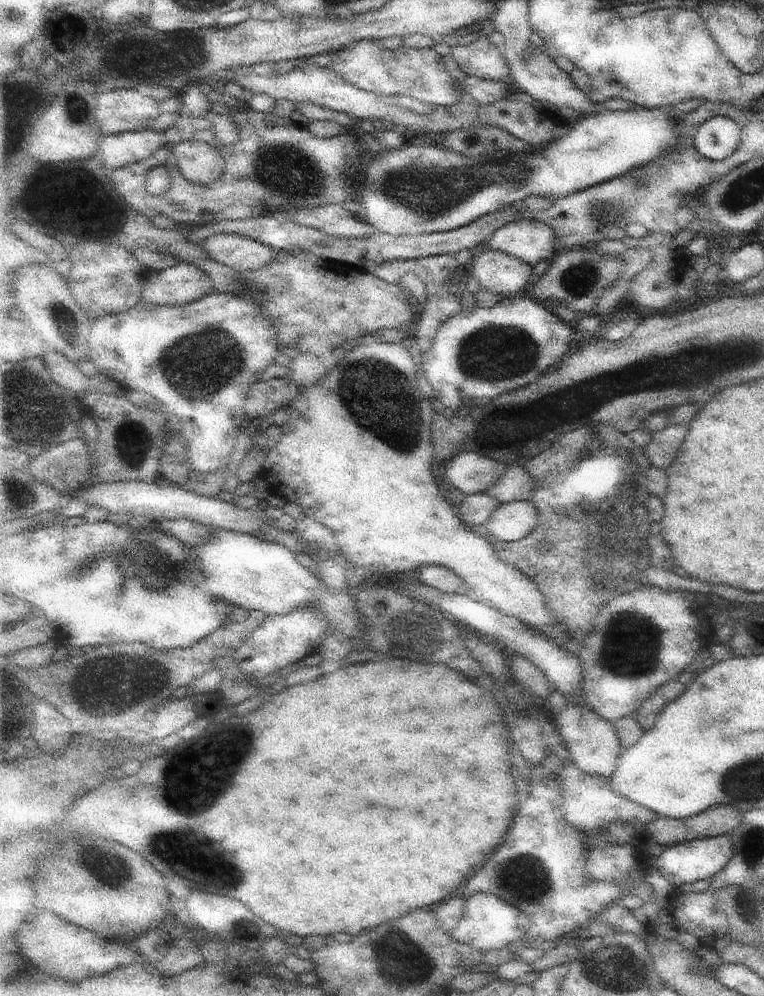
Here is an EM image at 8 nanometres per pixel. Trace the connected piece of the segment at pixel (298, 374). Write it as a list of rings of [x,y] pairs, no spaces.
[[[312,353],[293,354],[289,366],[290,380],[293,380],[300,388],[309,388],[320,383],[327,375],[327,370],[322,361]]]

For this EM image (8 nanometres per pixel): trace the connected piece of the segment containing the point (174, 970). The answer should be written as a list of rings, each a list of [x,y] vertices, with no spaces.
[[[175,936],[172,948],[156,963],[156,968],[166,976],[174,976],[204,963],[205,958],[194,940]]]

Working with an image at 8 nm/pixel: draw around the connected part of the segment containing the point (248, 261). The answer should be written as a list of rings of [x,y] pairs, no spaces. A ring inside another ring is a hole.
[[[230,233],[215,234],[209,239],[206,239],[202,247],[212,260],[233,268],[237,273],[244,271],[252,272],[264,268],[267,264],[270,264],[271,260],[274,260],[278,252],[263,242],[258,242],[257,240],[252,240],[251,238],[239,234]]]

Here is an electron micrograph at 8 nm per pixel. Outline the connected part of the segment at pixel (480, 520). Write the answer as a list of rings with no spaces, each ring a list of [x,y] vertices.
[[[472,493],[465,495],[454,506],[460,517],[470,524],[486,526],[487,522],[492,518],[494,511],[502,503],[498,497],[490,493]]]

